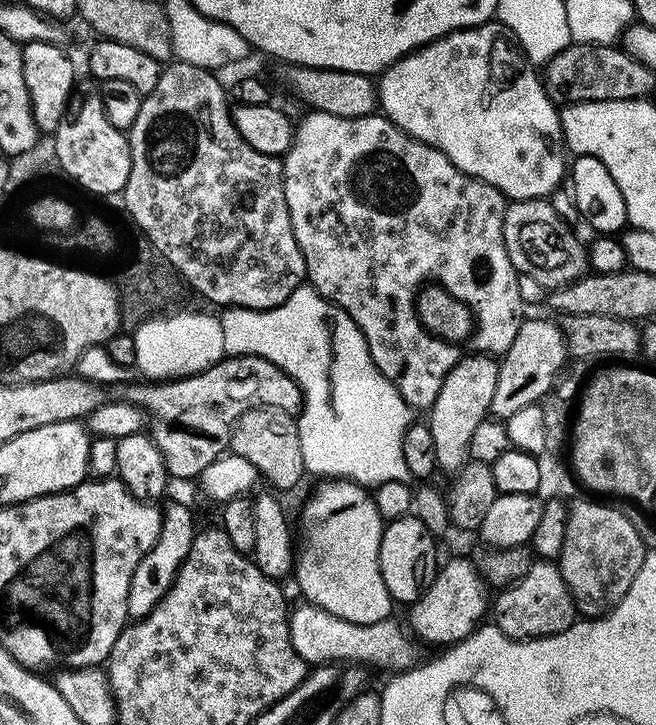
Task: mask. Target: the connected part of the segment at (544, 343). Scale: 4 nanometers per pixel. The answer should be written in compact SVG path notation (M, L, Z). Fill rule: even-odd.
M525 319L514 342L499 361L500 373L494 386L491 415L497 420L509 421L518 410L539 405L544 397L556 387L558 377L565 371L564 359L570 353L561 325L548 320Z

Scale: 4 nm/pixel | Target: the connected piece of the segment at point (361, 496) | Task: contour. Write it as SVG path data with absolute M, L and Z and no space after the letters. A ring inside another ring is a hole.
M325 479L304 504L304 517L298 524L298 555L294 560L294 581L303 599L317 608L334 614L351 624L373 624L393 615L394 601L382 582L380 569L380 539L385 521L380 519L373 493L352 480Z

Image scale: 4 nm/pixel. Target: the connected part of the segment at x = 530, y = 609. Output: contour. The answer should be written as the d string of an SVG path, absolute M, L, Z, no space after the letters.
M537 559L530 574L494 596L494 623L502 634L512 640L534 640L538 636L553 636L577 623L576 604L560 573L559 563Z

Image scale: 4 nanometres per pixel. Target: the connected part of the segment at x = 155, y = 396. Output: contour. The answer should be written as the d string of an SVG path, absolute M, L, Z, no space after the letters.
M234 356L190 376L129 386L126 400L146 413L150 428L152 424L152 441L158 446L173 481L195 481L204 473L206 466L225 455L230 444L230 421L237 420L246 410L277 408L283 412L292 412L292 404L301 403L300 387L278 366L268 364L264 380L256 384L248 364L251 363L246 362L245 357Z

